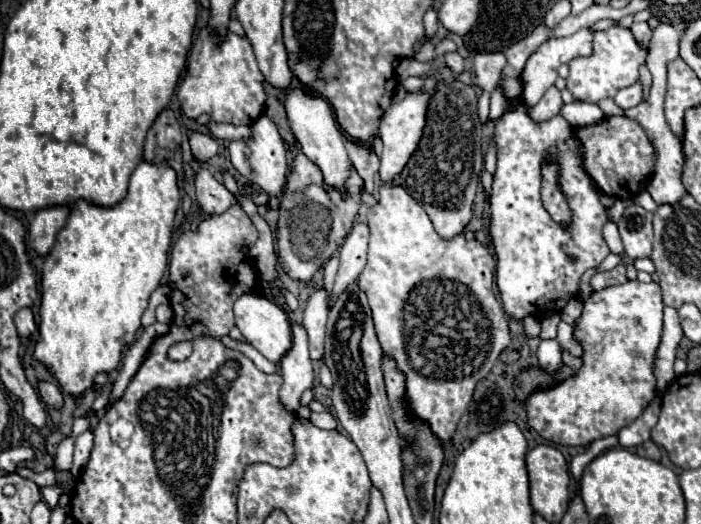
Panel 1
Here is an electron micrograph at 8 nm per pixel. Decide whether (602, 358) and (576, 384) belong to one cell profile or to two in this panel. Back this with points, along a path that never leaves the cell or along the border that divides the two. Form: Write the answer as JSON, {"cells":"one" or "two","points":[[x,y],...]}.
{"cells":"one","points":[[593,377]]}

